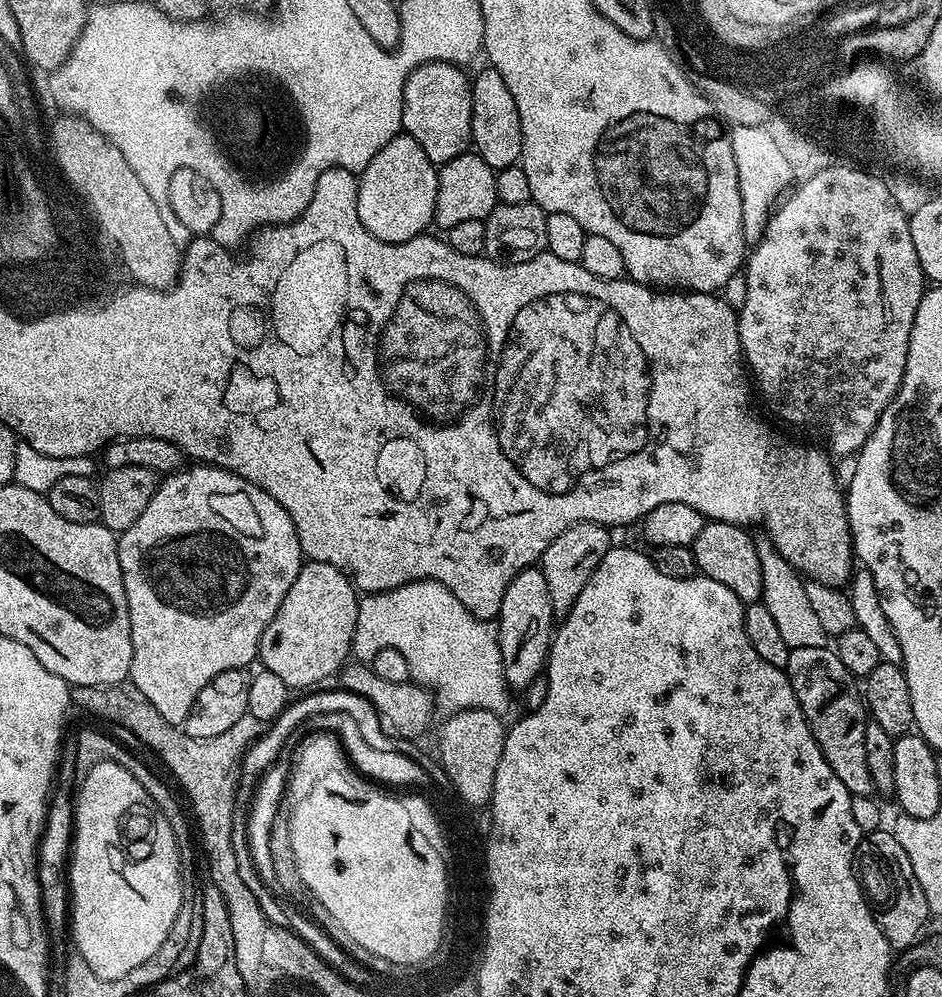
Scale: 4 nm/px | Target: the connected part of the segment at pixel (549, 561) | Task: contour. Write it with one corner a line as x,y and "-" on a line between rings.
571,524
546,550
540,555
538,567
546,578
546,590
550,594
550,606
557,617
563,618
568,615
578,594
582,594
582,586
590,582
590,574
594,574
596,567
606,558
606,554
614,547
614,540
607,527
603,524

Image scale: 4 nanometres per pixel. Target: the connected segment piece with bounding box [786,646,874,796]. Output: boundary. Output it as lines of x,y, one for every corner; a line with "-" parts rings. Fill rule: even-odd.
831,647
793,648
788,654
788,681
800,703
802,714
842,786
853,796
872,796
874,789
866,766
864,735
870,717
857,681
842,666

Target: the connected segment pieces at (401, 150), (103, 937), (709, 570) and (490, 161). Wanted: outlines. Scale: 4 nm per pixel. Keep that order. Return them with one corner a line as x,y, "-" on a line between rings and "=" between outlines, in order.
407,134
395,136
359,173
356,209
362,226
387,244
401,244
425,235
433,227
438,198
438,168
426,158
426,150
=
105,760
98,762
89,772
83,773
81,780
74,796
74,843
71,845
70,867
67,869
67,881
70,885
70,936
72,940
76,939
75,950
80,952
95,974
101,976
102,979
122,978
126,974
130,974
130,970
134,970
134,966
142,966
142,962
146,962
146,958
150,958
150,954
154,954
154,950
158,950
158,946
162,946
162,942
166,942
166,934
170,934
170,926
174,926
178,906
184,900
182,879
180,880
180,852
176,849
178,838
170,830
166,818
156,808
150,794
146,794
142,782
138,782
138,778
134,778
134,774
130,774
130,770
118,766
118,762
106,762
=
721,520
705,523
704,528
694,538
691,550
694,554
696,571
714,582
722,582
726,590
734,590
745,605
755,604
763,594
762,567
758,562
758,552
752,534
739,524
727,524
=
484,66
477,76
471,77
472,85
472,142
471,147
477,156
486,162
494,170
499,170
517,163
522,150
522,122
518,118
518,106
514,106
514,98
510,94
510,89
506,87
506,82
502,82
502,74
490,66

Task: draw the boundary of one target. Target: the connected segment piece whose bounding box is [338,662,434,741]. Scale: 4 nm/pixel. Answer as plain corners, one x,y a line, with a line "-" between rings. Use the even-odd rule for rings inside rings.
364,662
345,664
338,673
339,680
339,687
343,691
358,694
362,698
366,698
366,702
370,702
370,706
374,706
374,710
378,714
378,722
382,722
382,730
385,734
390,734
390,738
419,741
420,735
432,724
434,696
429,689
423,688
420,684
386,682
383,678
378,678
378,674
374,674
372,667

